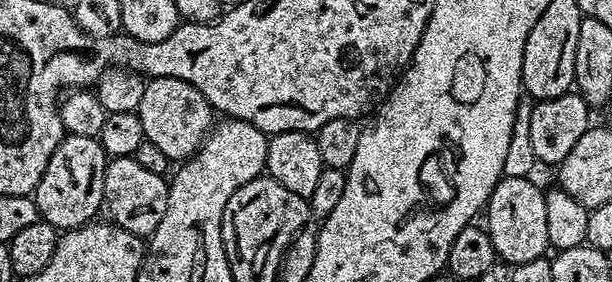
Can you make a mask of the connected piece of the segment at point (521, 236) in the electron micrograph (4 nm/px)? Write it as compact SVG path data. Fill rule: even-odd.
M530 177L500 178L494 186L490 200L485 207L485 229L493 240L496 255L509 266L529 263L542 257L550 247L548 240L548 216L545 204L546 193Z

